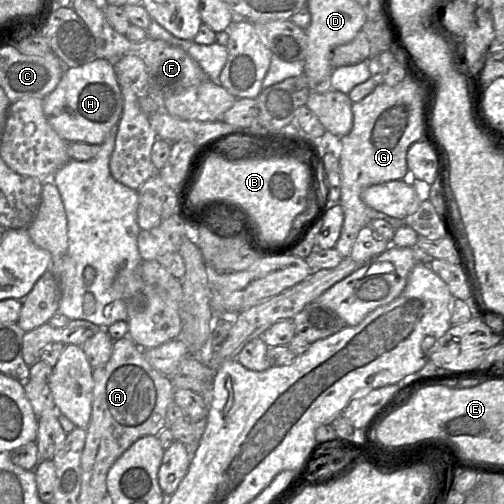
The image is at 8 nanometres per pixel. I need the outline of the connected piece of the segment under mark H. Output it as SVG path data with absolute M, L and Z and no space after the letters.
M94 60L73 68L66 68L56 88L43 98L43 112L54 131L66 142L101 145L111 129L118 124L123 111L123 95L112 63Z

